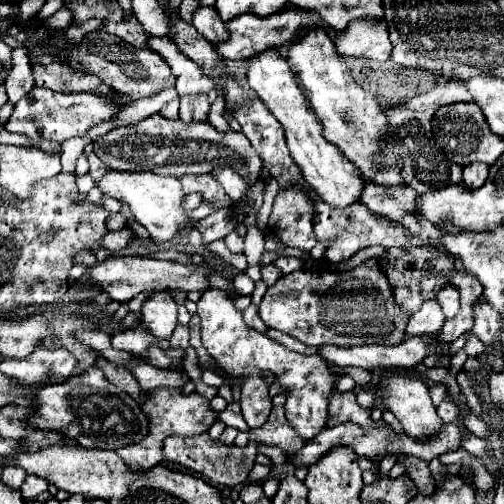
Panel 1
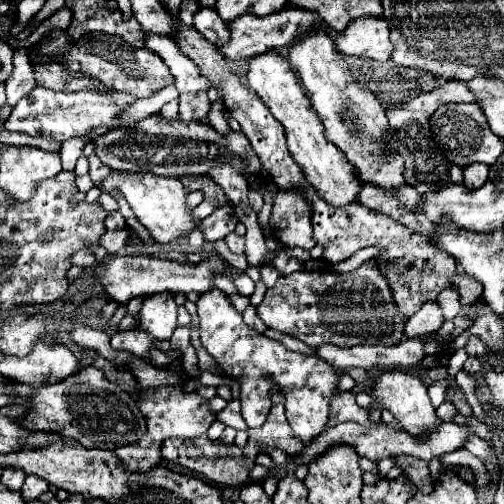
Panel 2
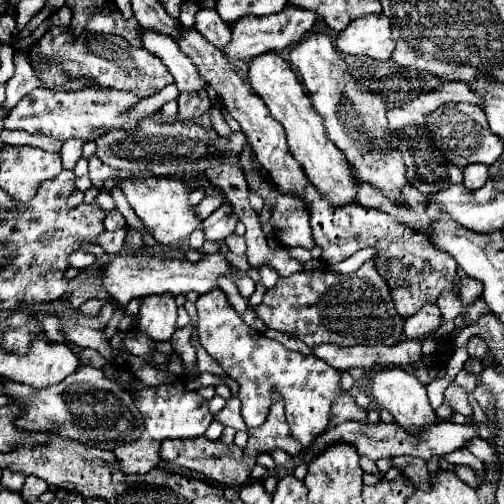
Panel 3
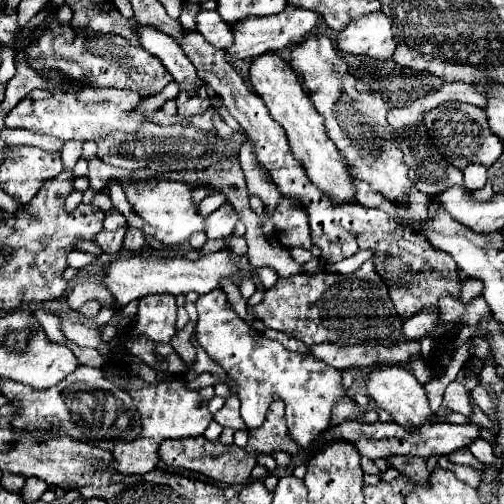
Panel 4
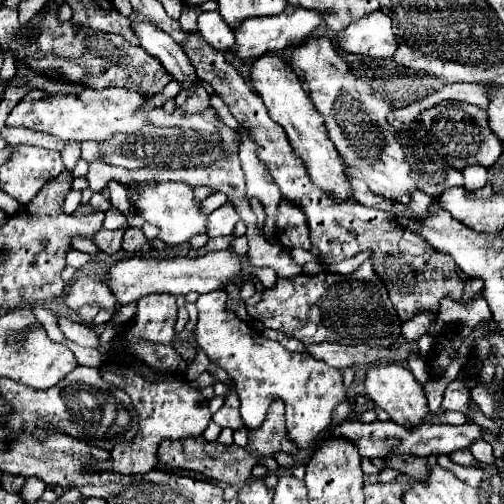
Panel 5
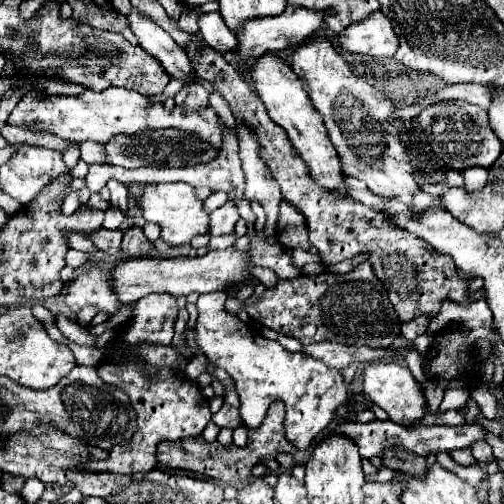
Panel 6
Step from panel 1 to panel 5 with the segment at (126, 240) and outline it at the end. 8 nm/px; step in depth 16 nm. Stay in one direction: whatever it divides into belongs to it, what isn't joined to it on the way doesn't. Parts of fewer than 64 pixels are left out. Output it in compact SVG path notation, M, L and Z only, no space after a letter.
M118 228L114 232L110 230L102 230L94 236L94 244L106 252L106 254L118 254L122 250L122 236L124 236L124 228Z

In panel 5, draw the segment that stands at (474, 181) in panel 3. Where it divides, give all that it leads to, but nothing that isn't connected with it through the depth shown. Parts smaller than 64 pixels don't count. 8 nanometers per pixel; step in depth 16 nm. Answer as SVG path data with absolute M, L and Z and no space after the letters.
M474 164L470 168L464 168L464 188L466 190L474 192L474 190L484 188L486 180L488 180L488 170L484 166Z

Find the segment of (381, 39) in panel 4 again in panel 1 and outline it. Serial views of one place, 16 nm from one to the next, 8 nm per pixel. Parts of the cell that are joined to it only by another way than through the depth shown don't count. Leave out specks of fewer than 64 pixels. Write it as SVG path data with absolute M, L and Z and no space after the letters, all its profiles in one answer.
M354 20L344 32L336 34L334 44L342 56L370 58L378 62L388 60L392 52L384 20Z

